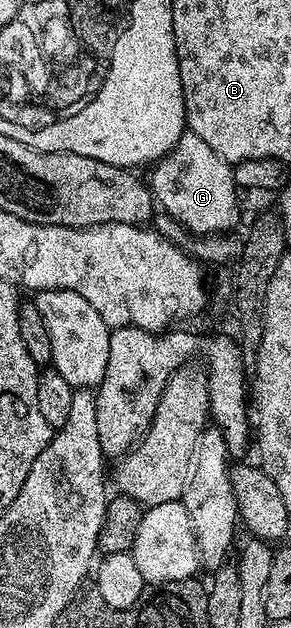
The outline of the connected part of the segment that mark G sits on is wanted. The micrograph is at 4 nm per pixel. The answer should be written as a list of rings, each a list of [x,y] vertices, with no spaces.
[[[194,130],[183,131],[176,145],[153,165],[151,193],[155,201],[196,236],[228,232],[240,218],[233,165],[223,160]]]

